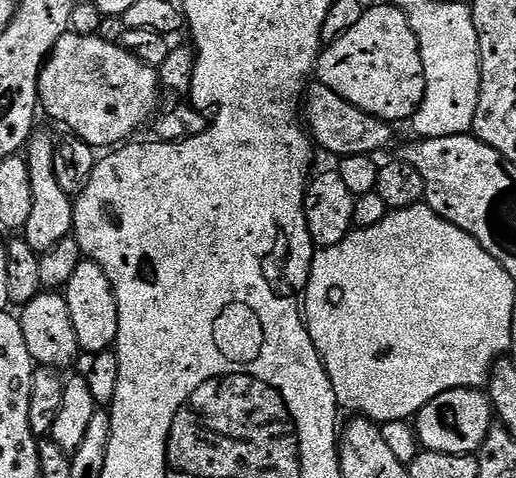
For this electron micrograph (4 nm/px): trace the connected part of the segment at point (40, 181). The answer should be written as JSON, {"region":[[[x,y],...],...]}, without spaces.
{"region":[[[42,131],[31,134],[31,139],[25,146],[25,160],[29,167],[29,187],[33,191],[33,208],[29,215],[29,223],[25,223],[21,230],[21,236],[37,254],[49,251],[49,247],[61,243],[61,239],[72,236],[75,228],[73,197],[72,194],[61,191],[61,183],[57,183],[56,156],[56,138],[53,139]]]}

